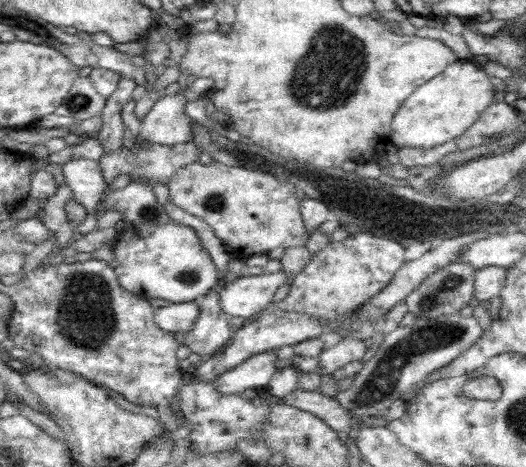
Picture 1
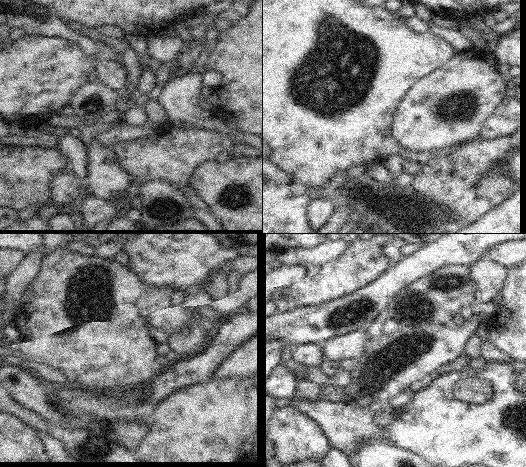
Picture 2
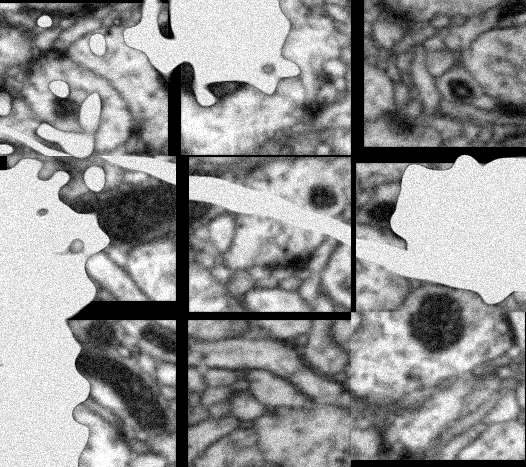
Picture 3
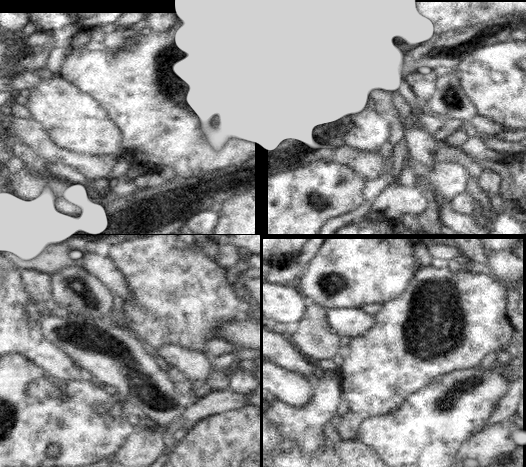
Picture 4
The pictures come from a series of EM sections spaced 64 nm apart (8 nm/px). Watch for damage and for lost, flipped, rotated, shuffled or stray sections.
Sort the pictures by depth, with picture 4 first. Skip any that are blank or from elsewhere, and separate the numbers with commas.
4, 1, 3, 2

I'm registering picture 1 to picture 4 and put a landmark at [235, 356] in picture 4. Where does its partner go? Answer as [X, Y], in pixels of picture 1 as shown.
[286, 355]

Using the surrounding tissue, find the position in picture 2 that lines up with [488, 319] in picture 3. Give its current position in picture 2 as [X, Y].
[40, 301]

